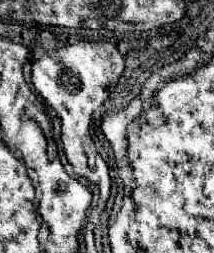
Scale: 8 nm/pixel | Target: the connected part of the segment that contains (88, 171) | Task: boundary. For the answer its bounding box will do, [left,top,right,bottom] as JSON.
[32,42,124,224]

